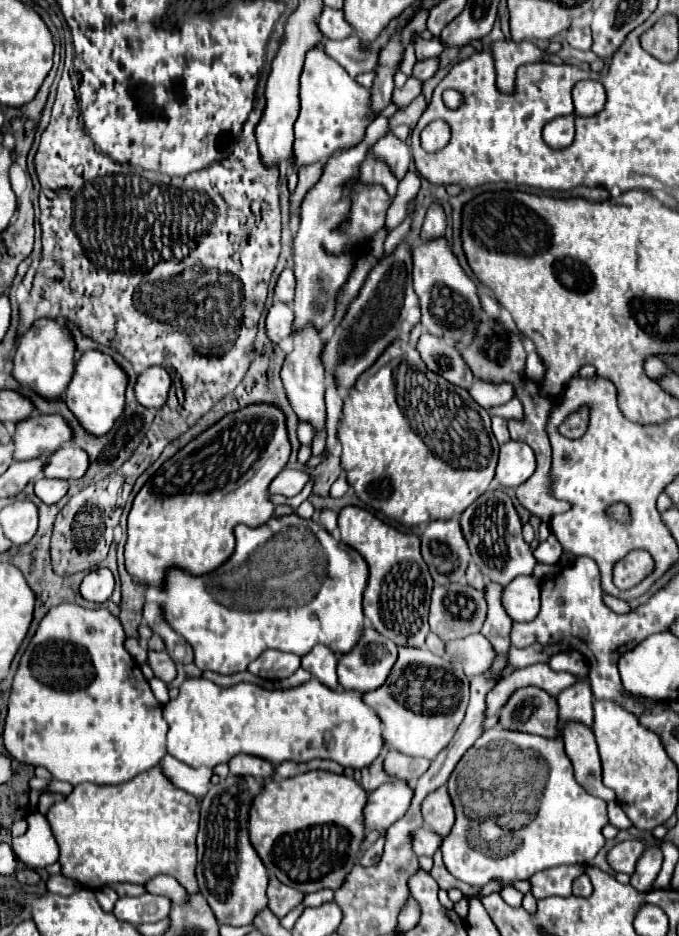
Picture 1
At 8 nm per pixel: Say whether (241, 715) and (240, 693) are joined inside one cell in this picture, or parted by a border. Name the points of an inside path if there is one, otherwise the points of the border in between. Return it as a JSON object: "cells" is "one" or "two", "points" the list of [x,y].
{"cells":"one","points":[[245,704]]}

